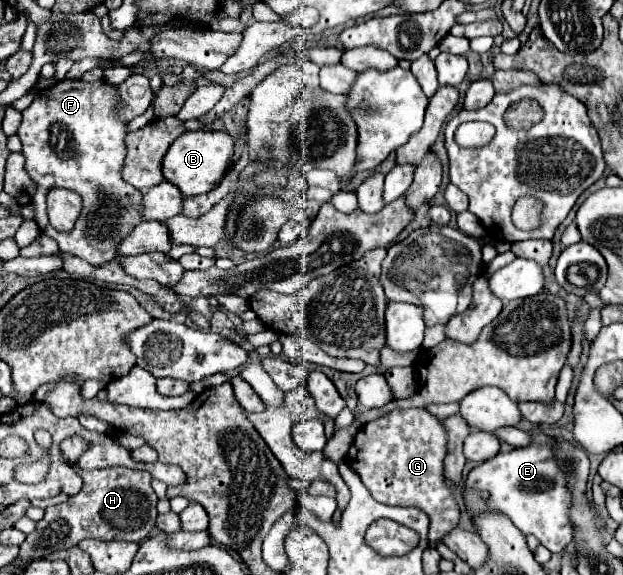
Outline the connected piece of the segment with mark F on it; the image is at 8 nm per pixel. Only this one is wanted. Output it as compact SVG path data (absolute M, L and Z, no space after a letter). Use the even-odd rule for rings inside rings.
M63 79L55 83L51 89L45 89L37 93L33 103L23 111L23 121L17 131L21 143L23 143L23 155L25 155L25 171L29 177L39 185L37 193L31 199L33 211L35 211L35 223L39 225L41 233L47 237L55 239L59 249L71 255L81 257L83 261L99 267L105 265L113 259L119 257L119 243L143 221L143 193L129 183L123 181L121 169L123 169L123 159L127 155L127 123L123 123L117 117L117 109L123 107L119 99L119 89L117 85L111 85L107 81L71 81ZM49 187L67 187L71 191L77 191L83 199L83 209L79 219L75 221L75 227L69 233L59 233L49 219L45 217L45 195Z

